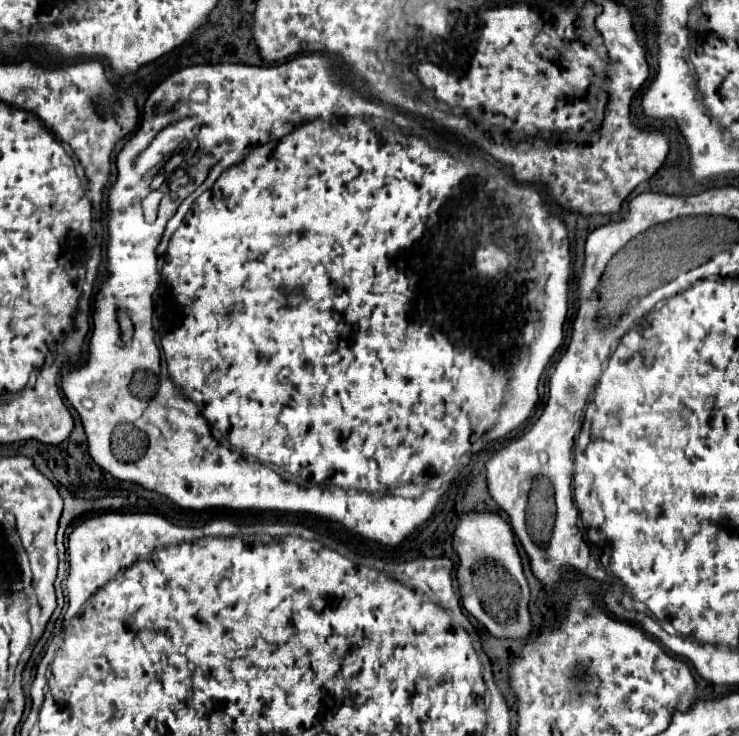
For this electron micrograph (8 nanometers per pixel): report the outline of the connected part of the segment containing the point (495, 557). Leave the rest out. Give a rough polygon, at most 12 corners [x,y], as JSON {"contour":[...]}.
{"contour":[[497,513],[459,515],[463,607],[499,639],[531,633],[529,585]]}

